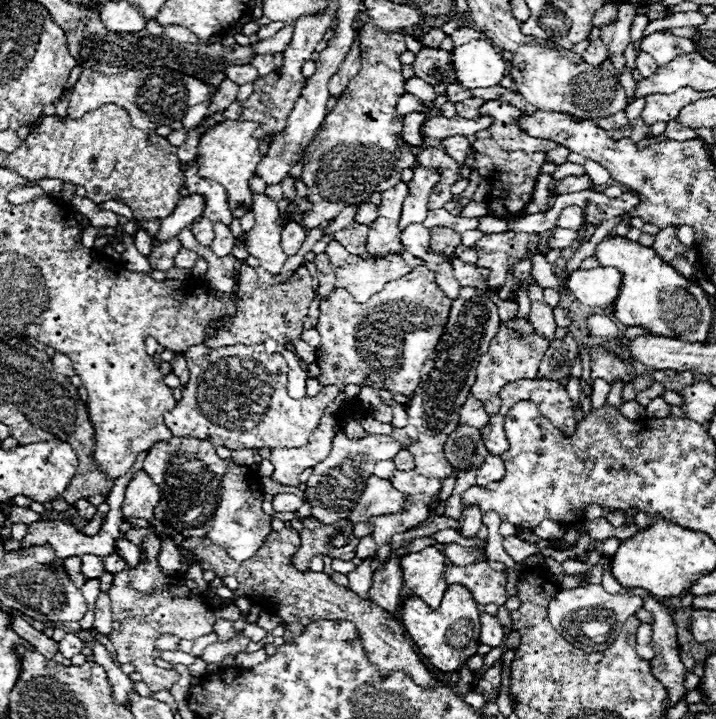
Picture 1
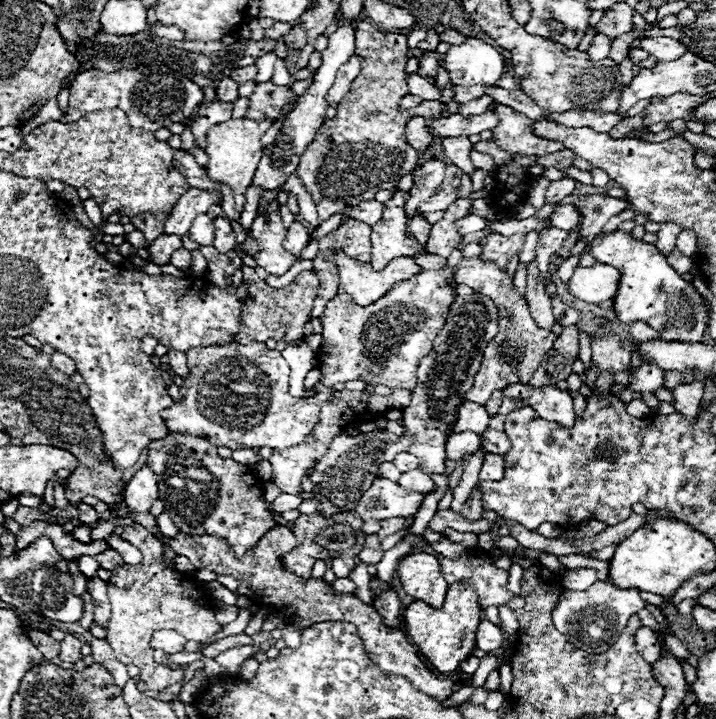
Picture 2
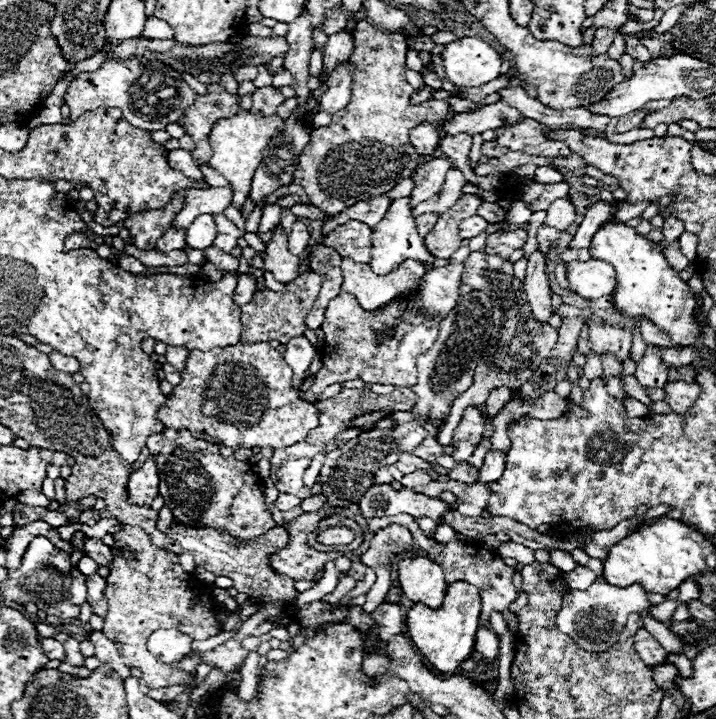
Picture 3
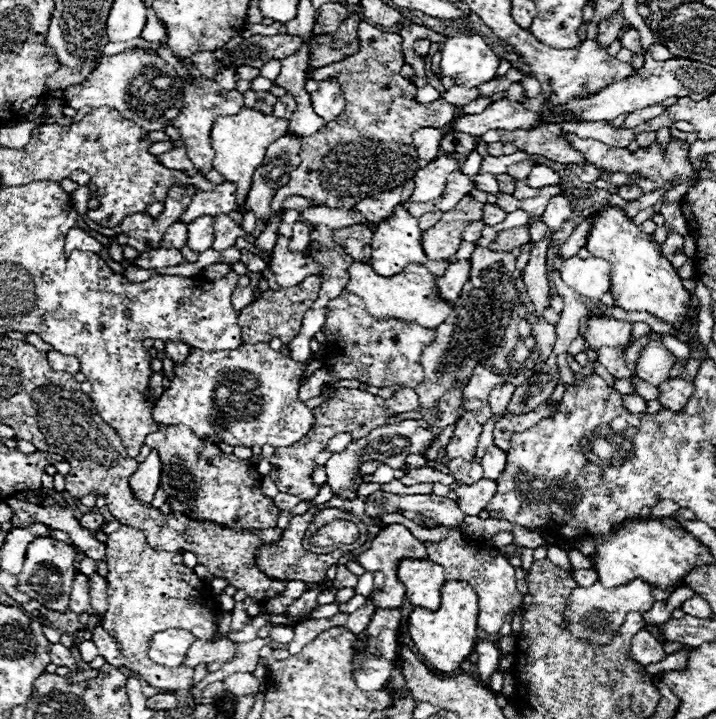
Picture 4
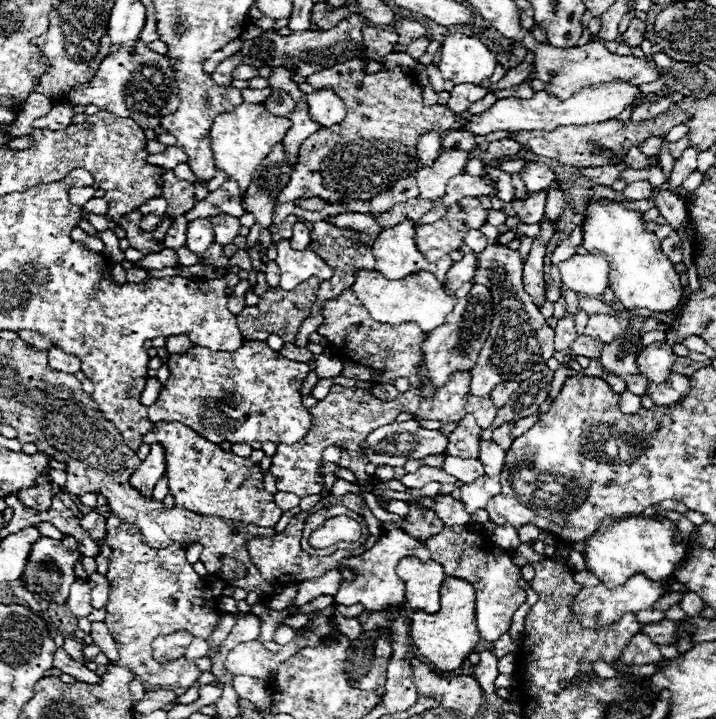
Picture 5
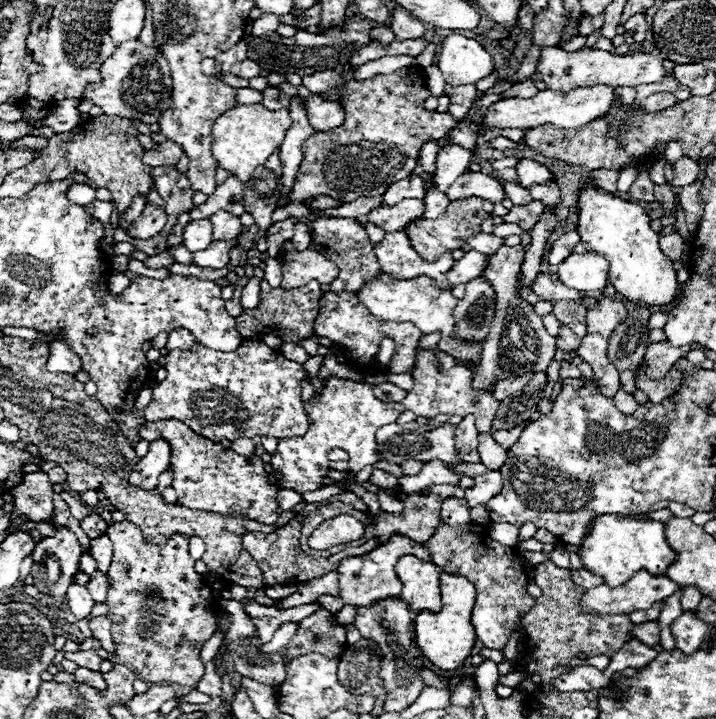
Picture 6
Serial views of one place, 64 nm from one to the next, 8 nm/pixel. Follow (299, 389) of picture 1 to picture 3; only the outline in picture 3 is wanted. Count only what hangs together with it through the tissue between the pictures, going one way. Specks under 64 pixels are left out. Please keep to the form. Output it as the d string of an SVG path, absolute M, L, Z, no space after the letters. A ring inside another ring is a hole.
M304 336L294 338L292 342L286 344L284 358L286 358L288 366L292 366L292 370L294 370L294 376L292 376L292 390L300 392L302 378L304 378L304 374L308 372L310 362L312 362L314 356L316 356L316 348L314 348L314 346L310 344L310 340L306 340Z

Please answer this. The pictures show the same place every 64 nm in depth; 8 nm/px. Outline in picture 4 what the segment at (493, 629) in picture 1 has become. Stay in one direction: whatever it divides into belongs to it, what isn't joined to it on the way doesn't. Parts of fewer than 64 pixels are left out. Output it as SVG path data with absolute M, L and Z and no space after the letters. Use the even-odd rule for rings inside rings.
M478 640L476 644L476 654L478 654L478 662L476 662L476 670L482 678L482 684L488 686L490 676L498 670L500 664L500 650L492 640Z

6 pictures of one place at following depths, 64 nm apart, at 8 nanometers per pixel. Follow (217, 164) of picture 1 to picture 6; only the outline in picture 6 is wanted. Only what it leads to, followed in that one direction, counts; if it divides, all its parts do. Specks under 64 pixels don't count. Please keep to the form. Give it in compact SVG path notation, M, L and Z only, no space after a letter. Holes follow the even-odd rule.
M238 104L232 110L224 112L220 118L216 118L214 128L212 128L212 138L214 138L214 146L212 146L212 154L218 162L220 168L228 170L232 176L240 178L240 182L248 182L250 174L254 172L256 166L264 164L268 160L268 156L280 148L286 130L290 128L290 116L288 110L266 110L262 104Z

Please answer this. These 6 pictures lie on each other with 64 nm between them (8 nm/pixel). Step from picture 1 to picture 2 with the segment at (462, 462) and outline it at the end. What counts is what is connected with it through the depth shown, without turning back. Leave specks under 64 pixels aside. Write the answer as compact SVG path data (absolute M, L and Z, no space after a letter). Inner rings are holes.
M466 430L464 434L450 434L446 442L446 454L450 460L460 462L460 460L470 460L472 454L482 450L482 440L478 434L472 434Z

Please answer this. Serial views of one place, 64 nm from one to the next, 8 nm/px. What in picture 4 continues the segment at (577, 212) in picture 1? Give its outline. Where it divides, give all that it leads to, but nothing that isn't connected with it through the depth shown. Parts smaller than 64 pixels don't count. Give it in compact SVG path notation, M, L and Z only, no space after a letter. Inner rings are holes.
M554 196L548 206L546 206L546 212L542 216L542 222L554 230L558 230L568 218L572 216L572 206L570 202L564 198L564 196Z

